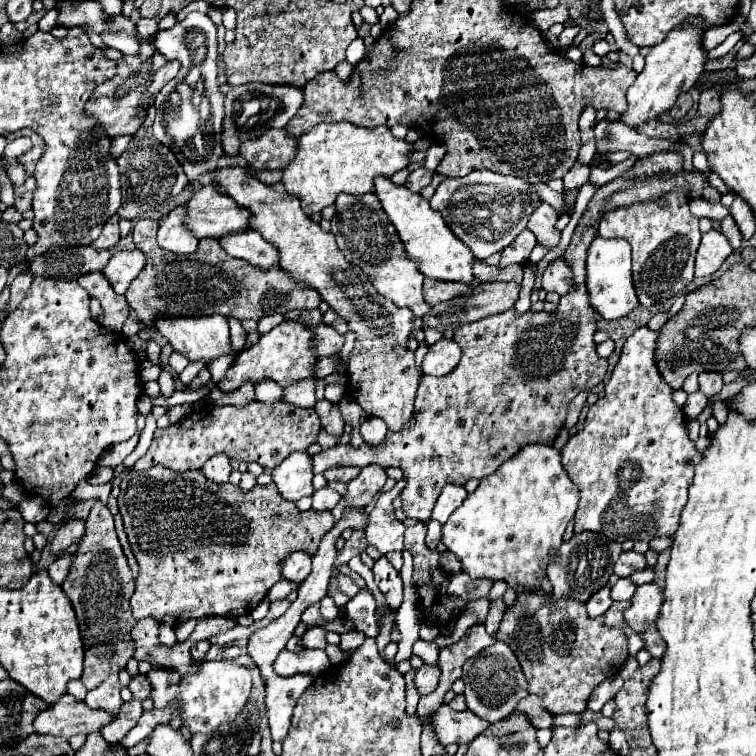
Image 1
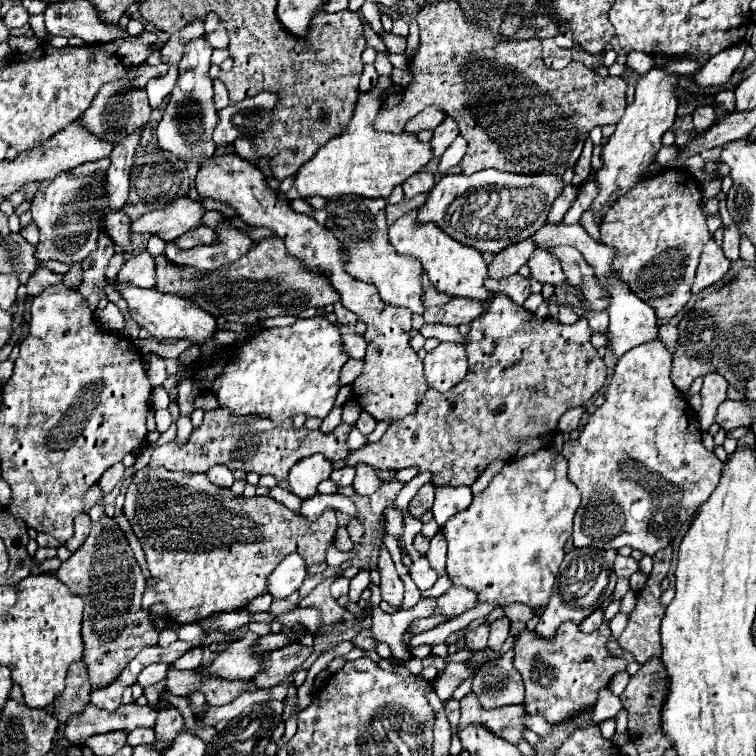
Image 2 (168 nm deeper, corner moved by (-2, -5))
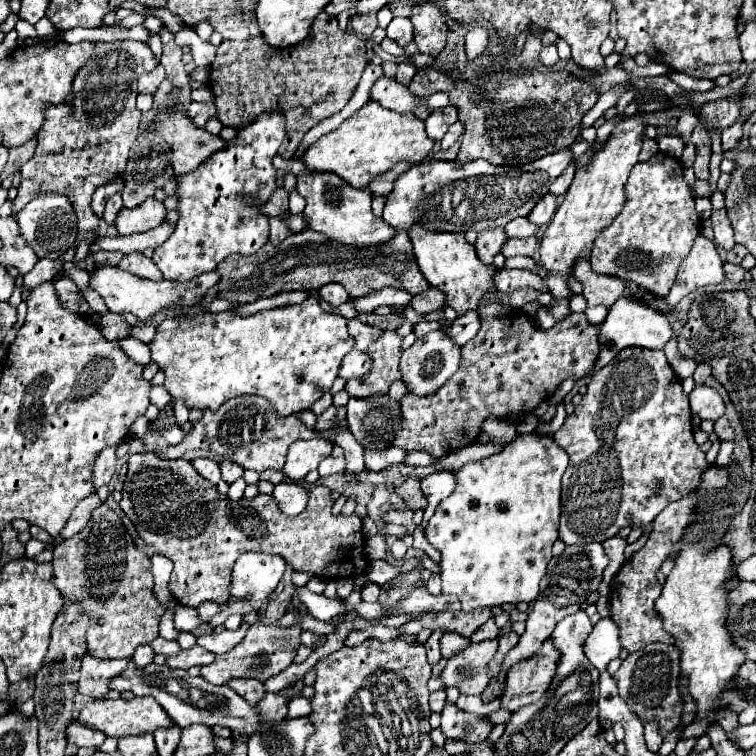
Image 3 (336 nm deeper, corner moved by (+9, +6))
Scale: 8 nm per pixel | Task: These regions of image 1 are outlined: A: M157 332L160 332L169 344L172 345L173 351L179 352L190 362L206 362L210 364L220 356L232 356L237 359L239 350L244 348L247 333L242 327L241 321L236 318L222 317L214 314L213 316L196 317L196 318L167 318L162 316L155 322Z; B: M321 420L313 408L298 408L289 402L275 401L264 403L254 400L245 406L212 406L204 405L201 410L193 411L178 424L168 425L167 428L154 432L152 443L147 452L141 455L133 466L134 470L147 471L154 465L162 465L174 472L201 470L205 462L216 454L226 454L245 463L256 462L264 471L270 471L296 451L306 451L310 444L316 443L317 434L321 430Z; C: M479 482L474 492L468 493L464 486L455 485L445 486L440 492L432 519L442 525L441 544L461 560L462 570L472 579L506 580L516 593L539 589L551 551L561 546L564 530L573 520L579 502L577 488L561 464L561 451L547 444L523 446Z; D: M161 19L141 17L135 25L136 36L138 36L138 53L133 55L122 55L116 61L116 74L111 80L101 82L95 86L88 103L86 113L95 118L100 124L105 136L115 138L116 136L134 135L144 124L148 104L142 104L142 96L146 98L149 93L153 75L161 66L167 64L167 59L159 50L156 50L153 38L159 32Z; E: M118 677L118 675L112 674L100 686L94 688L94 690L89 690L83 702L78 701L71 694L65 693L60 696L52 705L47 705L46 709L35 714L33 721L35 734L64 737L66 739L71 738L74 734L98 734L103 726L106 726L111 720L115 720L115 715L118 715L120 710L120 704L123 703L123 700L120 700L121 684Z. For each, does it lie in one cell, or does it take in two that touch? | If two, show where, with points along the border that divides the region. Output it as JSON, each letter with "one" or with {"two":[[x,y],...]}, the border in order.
{"A":{"two":[[227,319],[231,347],[238,350]]},"B":"one","C":{"two":[[469,493],[456,509],[443,525]]},"D":"one","E":{"two":[[83,700],[92,708],[103,709],[114,715]]}}

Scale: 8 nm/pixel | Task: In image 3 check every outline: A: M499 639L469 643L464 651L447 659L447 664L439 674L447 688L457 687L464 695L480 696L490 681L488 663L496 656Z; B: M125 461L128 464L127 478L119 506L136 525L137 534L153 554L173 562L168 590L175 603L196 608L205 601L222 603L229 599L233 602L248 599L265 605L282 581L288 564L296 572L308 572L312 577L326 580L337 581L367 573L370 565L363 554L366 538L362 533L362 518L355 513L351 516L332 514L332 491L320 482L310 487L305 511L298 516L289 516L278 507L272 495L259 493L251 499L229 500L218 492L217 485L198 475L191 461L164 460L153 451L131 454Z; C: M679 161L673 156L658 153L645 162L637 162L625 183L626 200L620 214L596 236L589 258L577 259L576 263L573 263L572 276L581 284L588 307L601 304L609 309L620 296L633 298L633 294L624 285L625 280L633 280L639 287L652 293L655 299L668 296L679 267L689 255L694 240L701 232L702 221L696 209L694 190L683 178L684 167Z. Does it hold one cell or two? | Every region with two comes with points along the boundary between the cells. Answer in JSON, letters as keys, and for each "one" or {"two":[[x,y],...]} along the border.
{"A":"one","B":{"two":[[286,564],[277,553],[258,551],[243,553],[233,564],[229,583],[230,598]]},"C":{"two":[[588,259],[595,271],[601,274],[615,275],[623,281]]}}

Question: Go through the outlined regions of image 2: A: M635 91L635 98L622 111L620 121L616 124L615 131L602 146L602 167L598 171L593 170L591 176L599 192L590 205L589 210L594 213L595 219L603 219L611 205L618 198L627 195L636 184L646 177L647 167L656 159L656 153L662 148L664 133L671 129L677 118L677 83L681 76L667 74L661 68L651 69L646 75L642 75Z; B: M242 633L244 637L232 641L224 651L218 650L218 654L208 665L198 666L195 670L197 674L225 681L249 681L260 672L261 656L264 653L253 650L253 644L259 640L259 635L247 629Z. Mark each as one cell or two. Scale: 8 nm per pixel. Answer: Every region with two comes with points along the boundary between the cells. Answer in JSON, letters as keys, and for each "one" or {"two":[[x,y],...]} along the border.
{"A":"one","B":"one"}

